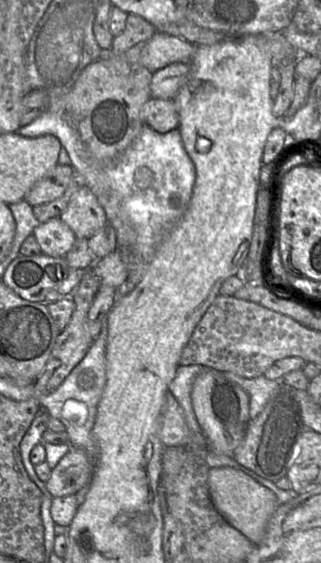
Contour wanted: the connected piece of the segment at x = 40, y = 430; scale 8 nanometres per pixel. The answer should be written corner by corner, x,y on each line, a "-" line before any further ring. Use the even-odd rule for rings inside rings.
41,411
39,415
35,416
19,445
23,466
29,478
39,488
42,495
45,495
44,492
47,492
46,485
37,477
34,465
29,460
29,454
34,446
41,443
42,435
47,430
50,417
47,411

